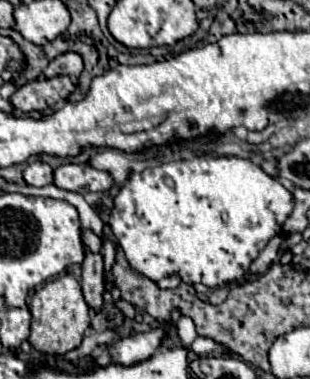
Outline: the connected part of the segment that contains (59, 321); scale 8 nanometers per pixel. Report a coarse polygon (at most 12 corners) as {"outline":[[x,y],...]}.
{"outline":[[58,276],[32,298],[34,350],[80,346],[90,306],[80,284]]}

